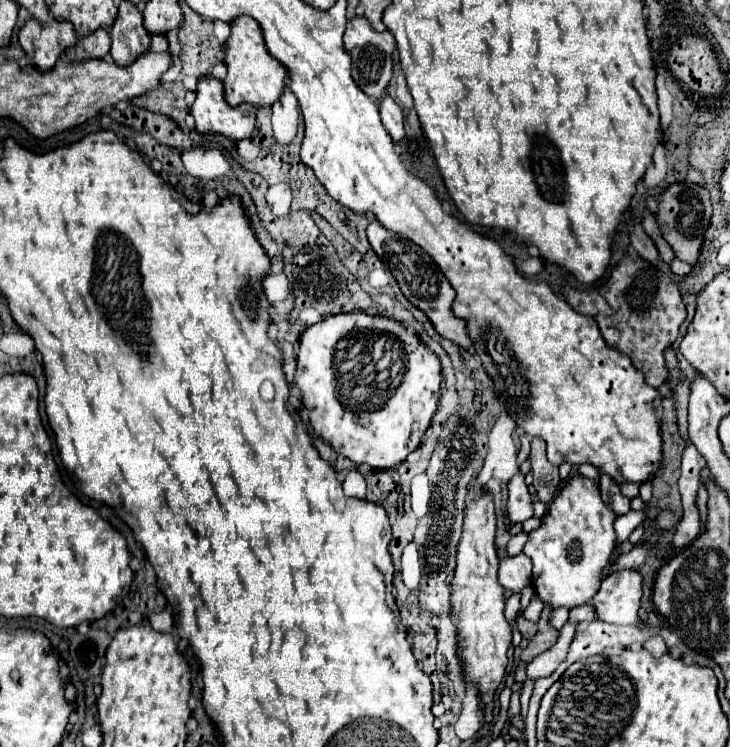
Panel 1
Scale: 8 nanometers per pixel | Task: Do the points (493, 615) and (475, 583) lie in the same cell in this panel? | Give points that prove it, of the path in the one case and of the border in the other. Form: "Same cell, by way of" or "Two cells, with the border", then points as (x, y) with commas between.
Same cell, by way of (483, 600)

